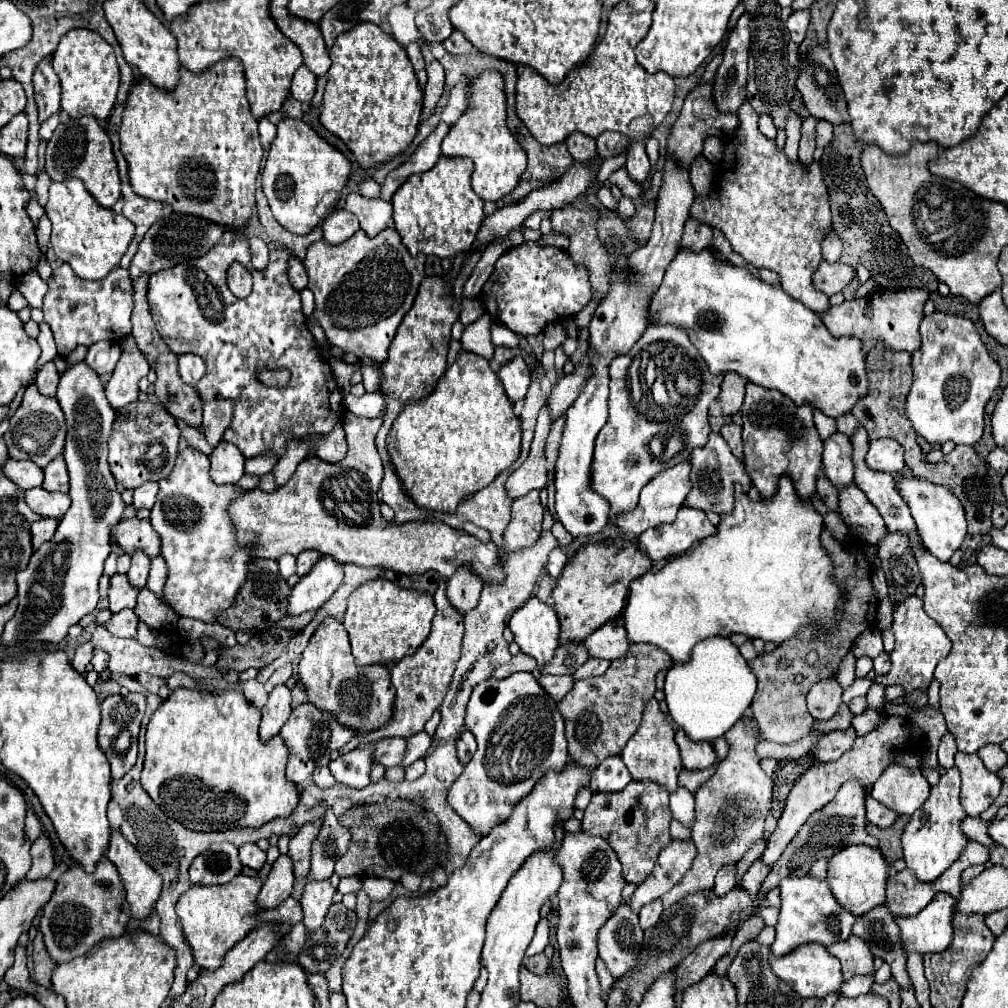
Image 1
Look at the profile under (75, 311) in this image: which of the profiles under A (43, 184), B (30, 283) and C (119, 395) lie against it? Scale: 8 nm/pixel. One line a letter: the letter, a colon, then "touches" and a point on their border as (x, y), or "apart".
A: apart
B: touches (45, 294)
C: touches (123, 336)

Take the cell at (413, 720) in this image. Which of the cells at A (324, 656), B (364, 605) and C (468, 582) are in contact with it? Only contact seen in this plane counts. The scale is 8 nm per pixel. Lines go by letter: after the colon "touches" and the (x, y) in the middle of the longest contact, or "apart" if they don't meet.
A: touches (391, 705)
B: touches (427, 634)
C: touches (450, 601)

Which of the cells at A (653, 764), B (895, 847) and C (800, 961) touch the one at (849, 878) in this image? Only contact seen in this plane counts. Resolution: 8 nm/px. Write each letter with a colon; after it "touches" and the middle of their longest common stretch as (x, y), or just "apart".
A: apart
B: touches (883, 858)
C: apart

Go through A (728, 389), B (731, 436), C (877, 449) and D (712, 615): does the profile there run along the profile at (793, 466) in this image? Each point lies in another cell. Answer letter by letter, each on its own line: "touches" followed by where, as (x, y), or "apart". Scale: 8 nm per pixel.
A: touches (744, 396)
B: touches (742, 443)
C: apart
D: touches (794, 486)

